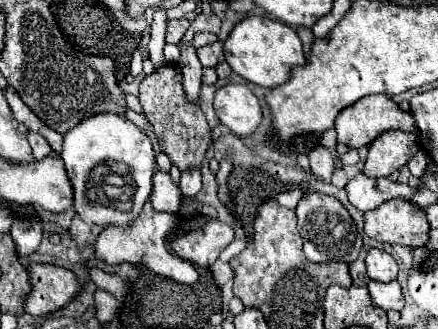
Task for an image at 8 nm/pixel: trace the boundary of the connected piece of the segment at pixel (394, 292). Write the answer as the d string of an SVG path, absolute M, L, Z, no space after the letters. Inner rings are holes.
M397 280L393 282L369 282L367 284L369 292L371 292L371 300L383 308L383 310L403 310L403 294L401 294L401 286Z

